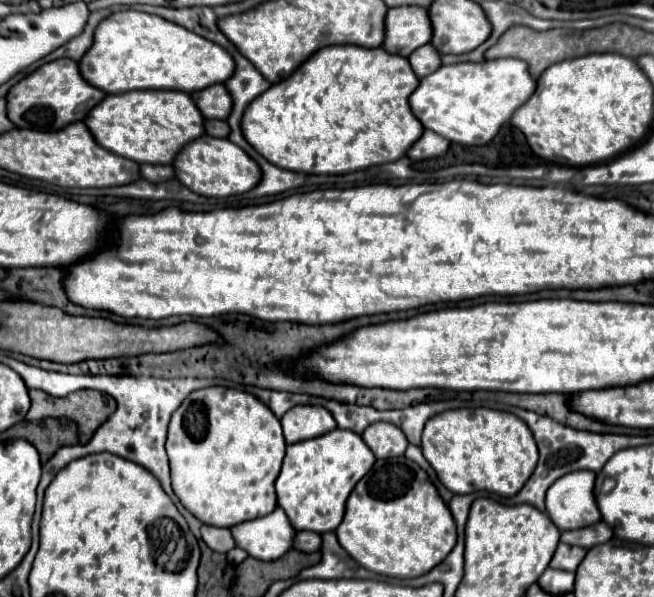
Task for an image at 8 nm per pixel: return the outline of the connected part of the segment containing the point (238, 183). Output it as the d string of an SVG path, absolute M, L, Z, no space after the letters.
M203 135L187 143L175 159L177 179L189 187L193 193L203 197L229 197L241 195L253 189L261 181L261 169L239 145L233 145L229 139L219 139Z

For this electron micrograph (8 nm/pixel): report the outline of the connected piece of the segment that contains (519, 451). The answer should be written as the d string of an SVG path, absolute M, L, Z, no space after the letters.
M487 407L451 409L431 417L423 429L421 449L441 483L457 495L489 491L511 497L537 465L537 445L525 421L513 413Z

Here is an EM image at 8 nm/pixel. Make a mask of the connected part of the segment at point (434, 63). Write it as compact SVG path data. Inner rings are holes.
M427 43L421 49L417 49L413 55L409 55L409 63L411 63L415 75L419 79L423 79L441 67L441 55L431 43Z

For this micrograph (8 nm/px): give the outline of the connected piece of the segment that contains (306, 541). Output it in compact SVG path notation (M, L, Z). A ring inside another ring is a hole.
M299 531L295 535L293 547L303 551L303 553L313 553L313 551L317 551L321 547L321 535L313 533L313 531Z

